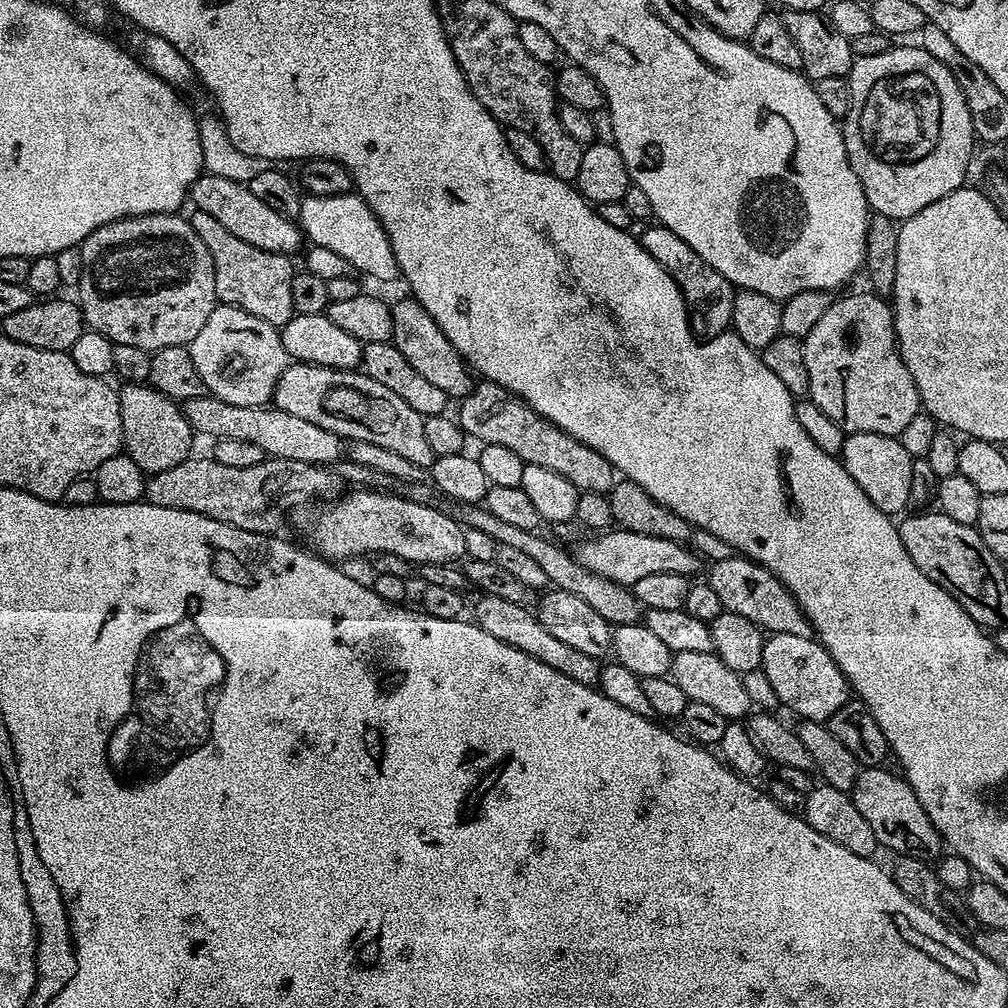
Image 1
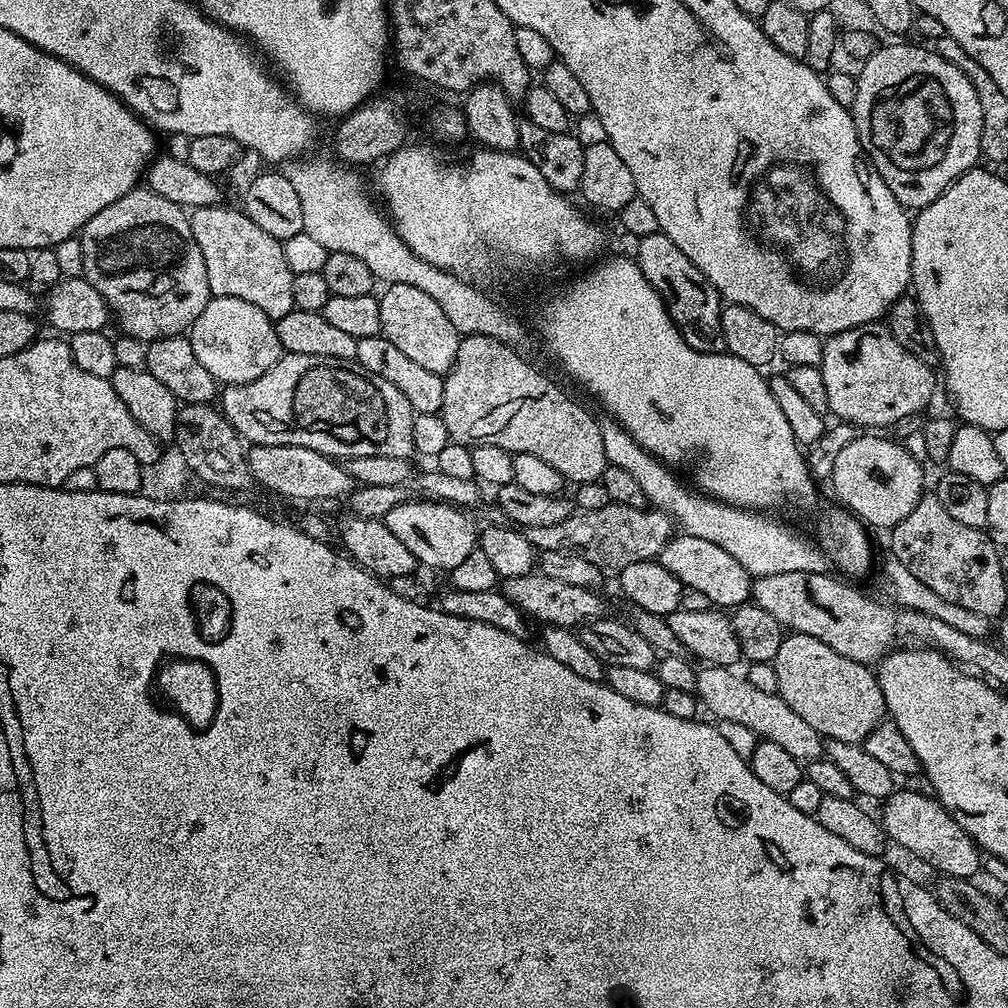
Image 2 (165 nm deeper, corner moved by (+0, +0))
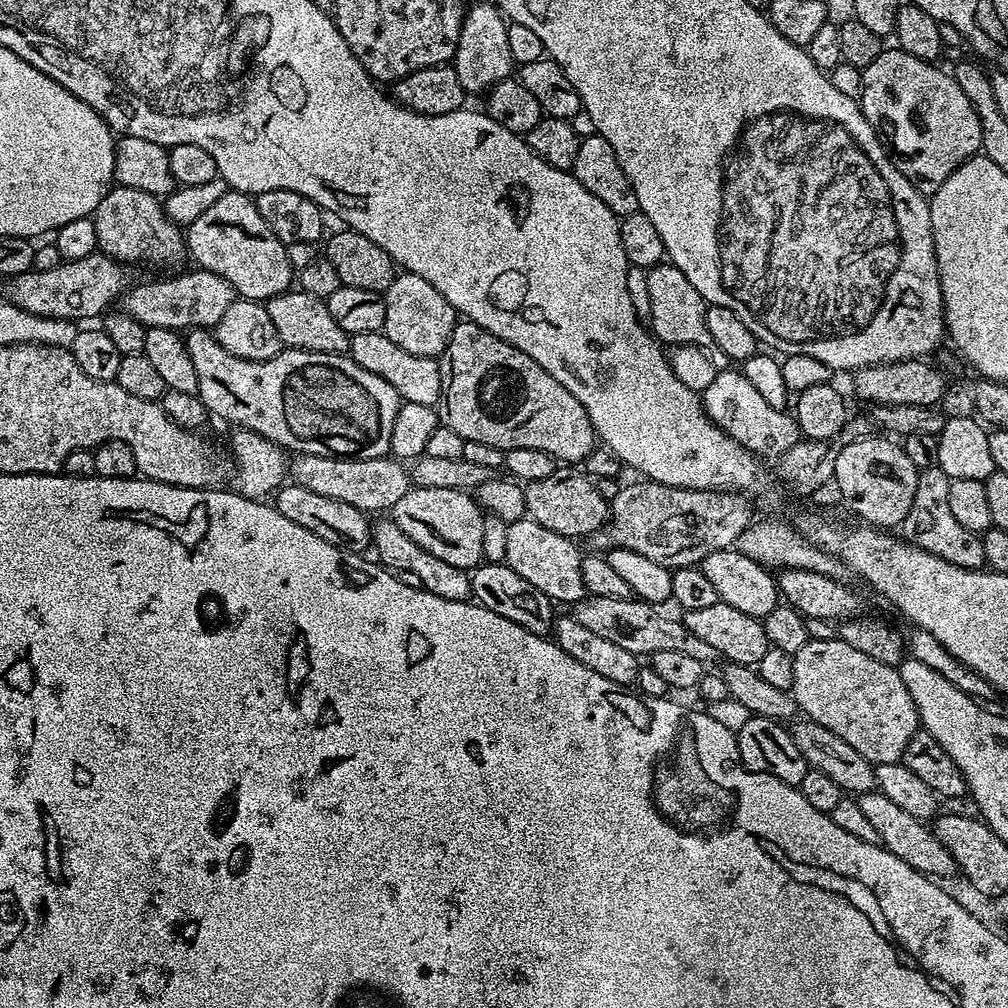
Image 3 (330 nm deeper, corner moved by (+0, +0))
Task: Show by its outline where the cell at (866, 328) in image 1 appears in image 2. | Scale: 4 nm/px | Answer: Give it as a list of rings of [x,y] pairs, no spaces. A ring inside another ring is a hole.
[[[873,322],[842,330],[823,341],[824,353],[819,370],[822,382],[826,382],[828,412],[836,415],[837,421],[855,424],[864,430],[884,430],[884,427],[895,426],[907,416],[923,413],[923,408],[932,400],[938,388],[938,376],[932,373],[933,365],[918,359],[891,336],[890,330],[883,323]]]

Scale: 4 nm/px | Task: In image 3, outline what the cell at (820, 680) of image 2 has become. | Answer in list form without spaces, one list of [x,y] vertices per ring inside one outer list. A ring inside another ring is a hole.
[[[809,638],[793,656],[794,682],[791,694],[796,700],[796,707],[807,719],[818,722],[818,726],[826,726],[826,730],[838,734],[842,742],[854,746],[862,758],[872,765],[898,764],[904,759],[906,746],[910,746],[910,738],[921,731],[920,715],[914,706],[914,698],[910,698],[910,690],[906,690],[906,682],[902,682],[899,671],[893,665],[878,662],[878,658],[870,658],[870,654],[862,654],[862,650],[854,650],[846,641],[816,640]]]

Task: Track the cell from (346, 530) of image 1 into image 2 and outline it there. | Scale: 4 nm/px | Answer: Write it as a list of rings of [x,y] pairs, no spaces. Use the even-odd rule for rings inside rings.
[[[409,498],[404,504],[394,506],[390,514],[382,517],[386,526],[414,554],[421,565],[428,568],[450,570],[460,565],[478,546],[478,524],[468,517],[469,513],[455,504],[429,498]]]

